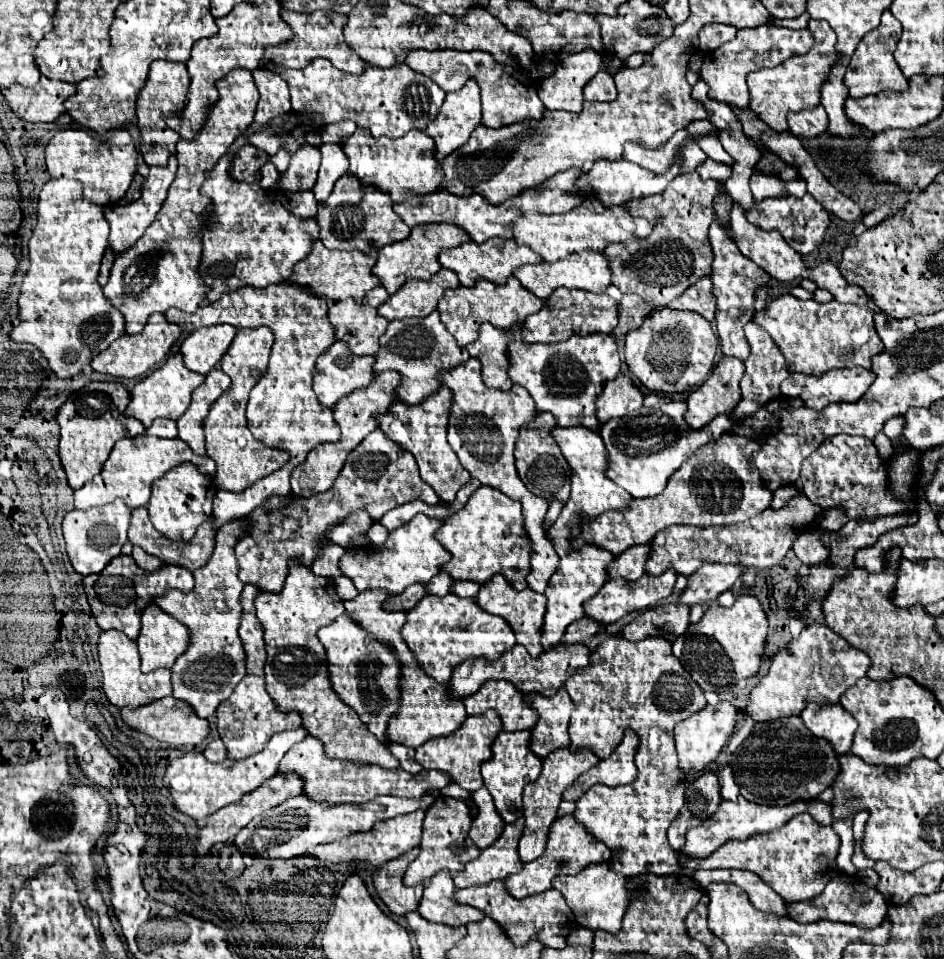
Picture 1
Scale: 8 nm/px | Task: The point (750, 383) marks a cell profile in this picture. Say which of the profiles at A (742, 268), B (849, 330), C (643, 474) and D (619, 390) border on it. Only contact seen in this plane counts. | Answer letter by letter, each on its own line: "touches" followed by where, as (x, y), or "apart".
A: touches (747, 340)
B: touches (773, 343)
C: touches (753, 412)
D: apart

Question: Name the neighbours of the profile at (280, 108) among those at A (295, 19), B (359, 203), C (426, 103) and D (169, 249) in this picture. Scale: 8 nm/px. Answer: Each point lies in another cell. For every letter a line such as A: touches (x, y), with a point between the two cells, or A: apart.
A: touches (268, 70)
B: apart
C: touches (288, 90)
D: touches (257, 98)

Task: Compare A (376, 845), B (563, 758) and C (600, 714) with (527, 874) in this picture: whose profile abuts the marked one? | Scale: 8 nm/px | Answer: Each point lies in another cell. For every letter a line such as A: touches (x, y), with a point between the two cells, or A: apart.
A: apart
B: touches (545, 843)
C: touches (594, 837)

